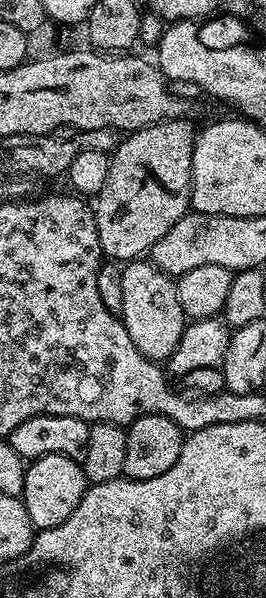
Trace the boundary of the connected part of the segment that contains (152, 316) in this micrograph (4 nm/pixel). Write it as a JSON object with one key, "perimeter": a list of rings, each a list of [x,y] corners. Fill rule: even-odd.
{"perimeter":[[[143,258],[130,261],[123,268],[123,325],[125,330],[129,330],[129,338],[133,338],[133,346],[137,346],[137,350],[141,350],[145,358],[156,362],[170,361],[173,350],[177,350],[177,342],[181,342],[181,334],[185,327],[185,317],[175,285],[176,281],[172,277],[162,272],[156,264]]]}

